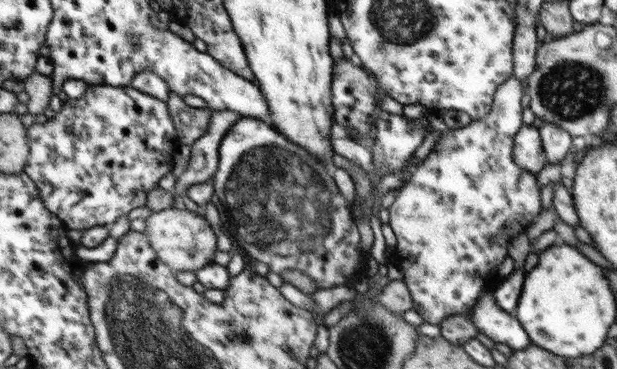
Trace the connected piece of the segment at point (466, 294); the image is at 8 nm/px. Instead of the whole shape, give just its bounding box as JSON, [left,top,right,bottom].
[389,75,542,325]

